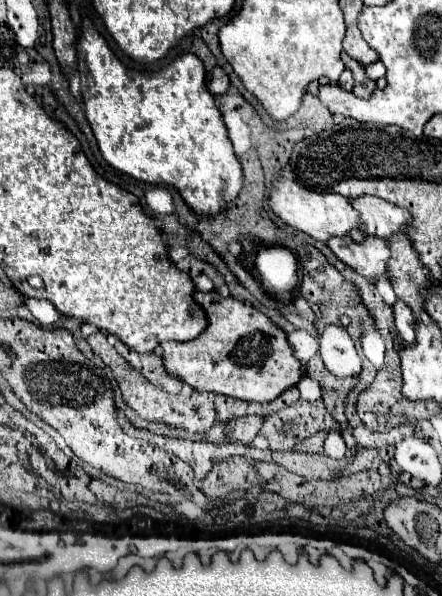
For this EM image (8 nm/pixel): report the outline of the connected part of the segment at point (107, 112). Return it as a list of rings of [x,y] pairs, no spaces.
[[[85,21],[77,43],[77,59],[87,121],[99,143],[103,159],[113,169],[151,185],[167,183],[175,187],[185,205],[197,217],[215,217],[237,201],[239,191],[243,189],[241,163],[233,153],[233,145],[227,137],[227,127],[223,123],[221,111],[217,109],[213,95],[205,87],[205,69],[199,57],[185,53],[161,71],[141,73],[143,69],[125,65],[111,51],[107,41],[95,31],[95,27]]]

